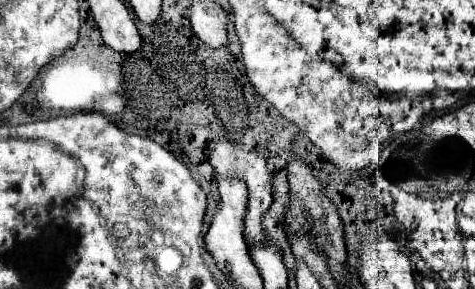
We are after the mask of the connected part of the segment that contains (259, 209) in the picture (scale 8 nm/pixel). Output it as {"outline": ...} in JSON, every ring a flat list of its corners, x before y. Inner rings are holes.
{"outline":[[219,141,215,145,209,147,209,163,213,165,213,169,217,173,225,173,225,175,235,175,239,179,243,179,249,187,249,201,247,201,247,215,245,215,245,235,249,241,263,241,265,231,261,227,261,215,269,209,273,197,271,197,271,173,267,169,267,157,259,151,247,151,237,143,229,143,229,141]]}

